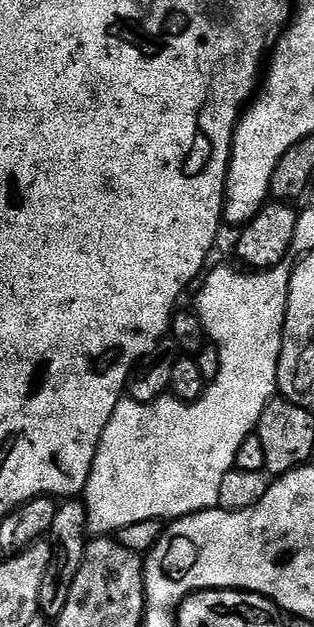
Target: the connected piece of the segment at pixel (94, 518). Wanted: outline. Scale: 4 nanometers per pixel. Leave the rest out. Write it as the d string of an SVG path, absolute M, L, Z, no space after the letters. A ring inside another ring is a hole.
M283 261L275 267L269 267L267 270L255 270L248 272L246 269L234 270L231 266L219 266L216 270L208 269L205 277L202 279L203 287L199 290L199 295L195 298L194 309L199 315L201 324L205 328L208 339L219 350L219 359L221 368L217 376L208 382L207 390L200 396L196 402L180 402L174 396L164 396L158 398L156 402L134 402L131 398L124 397L123 401L113 408L113 416L109 416L109 424L101 432L101 440L97 444L97 456L93 460L93 468L87 488L85 491L85 501L87 504L87 529L95 536L111 536L121 528L129 524L138 524L141 520L157 518L160 520L174 520L184 518L190 514L196 514L202 510L214 510L219 505L221 496L221 480L235 469L235 457L239 447L240 438L246 438L248 433L258 427L261 420L261 412L271 402L273 391L278 387L277 368L279 367L279 347L281 345L281 328L285 324L287 315L287 301L289 300L289 284L291 283L291 271L293 269L290 261Z

